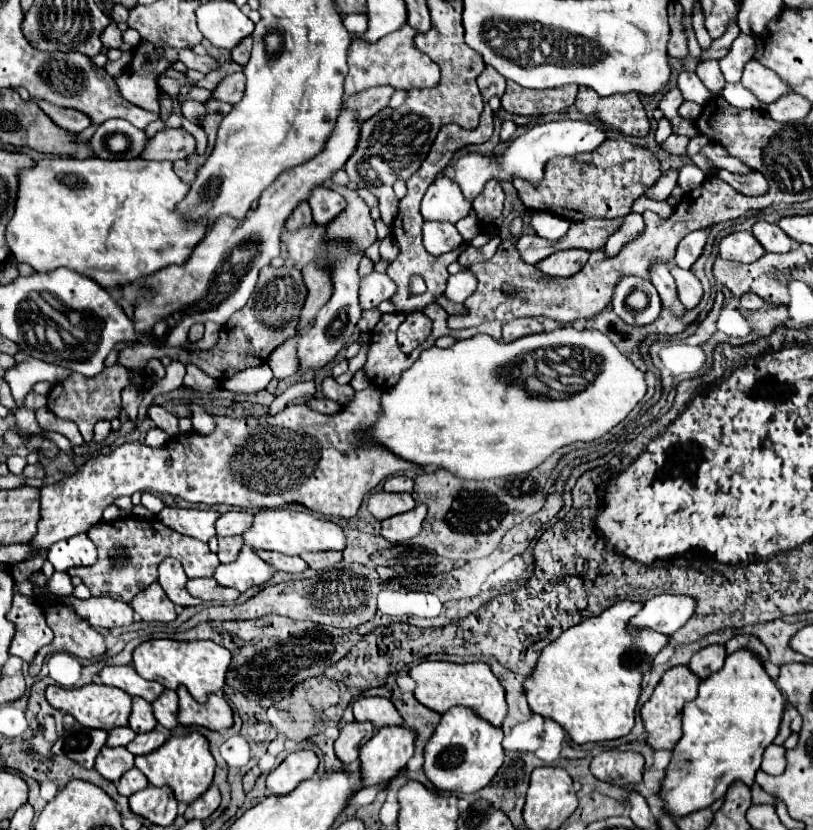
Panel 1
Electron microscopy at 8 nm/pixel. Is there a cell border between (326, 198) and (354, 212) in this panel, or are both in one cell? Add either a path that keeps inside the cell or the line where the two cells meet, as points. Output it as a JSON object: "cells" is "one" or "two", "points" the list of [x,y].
{"cells":"two","points":[[327,225],[333,221],[333,218],[337,217],[337,214],[340,214],[345,209],[344,197],[337,191],[334,191],[330,185]]}

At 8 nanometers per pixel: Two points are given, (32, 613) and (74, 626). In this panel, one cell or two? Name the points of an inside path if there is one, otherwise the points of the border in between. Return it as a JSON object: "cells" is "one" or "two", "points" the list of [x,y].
{"cells":"two","points":[[31,664],[37,657],[40,649],[50,645],[53,641],[53,631],[46,621],[46,614],[42,606],[36,603],[35,599]]}

